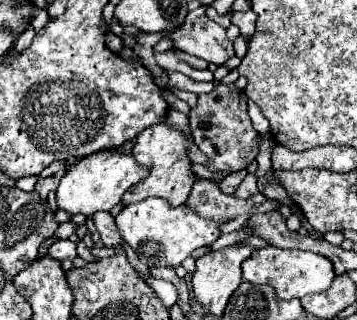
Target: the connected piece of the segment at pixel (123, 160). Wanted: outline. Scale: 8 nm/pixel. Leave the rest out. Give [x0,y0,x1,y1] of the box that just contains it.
[56,149,148,215]

